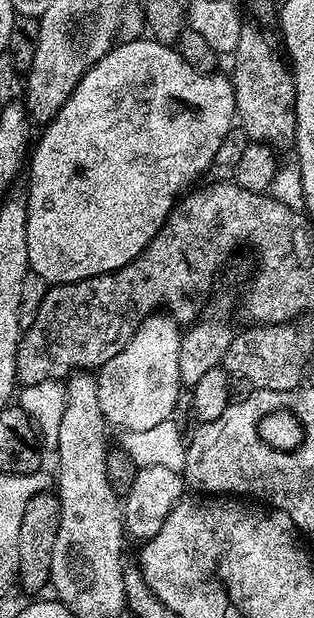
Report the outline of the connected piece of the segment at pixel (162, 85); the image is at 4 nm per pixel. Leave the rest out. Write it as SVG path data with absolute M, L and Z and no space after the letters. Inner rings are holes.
M129 38L124 41L126 44L118 43L113 49L104 56L95 66L91 66L83 74L83 78L75 86L73 93L67 98L67 102L59 109L56 115L48 124L44 125L41 137L36 140L31 148L31 155L27 160L27 172L29 168L29 196L24 197L25 209L27 210L27 258L29 259L29 266L32 272L39 274L39 278L45 280L46 285L52 286L54 284L74 284L80 280L86 280L92 276L102 276L108 272L118 272L123 266L127 266L133 259L135 259L144 248L155 238L158 230L163 227L165 220L169 217L169 211L173 209L173 205L177 203L179 197L190 187L188 186L192 180L197 180L202 175L203 177L208 173L211 166L211 158L215 158L215 150L219 150L223 138L228 132L234 131L235 117L237 114L237 103L235 102L235 90L233 89L232 79L228 75L222 74L206 74L195 70L187 62L183 62L183 58L177 52L176 47L160 44L158 40L152 38Z

